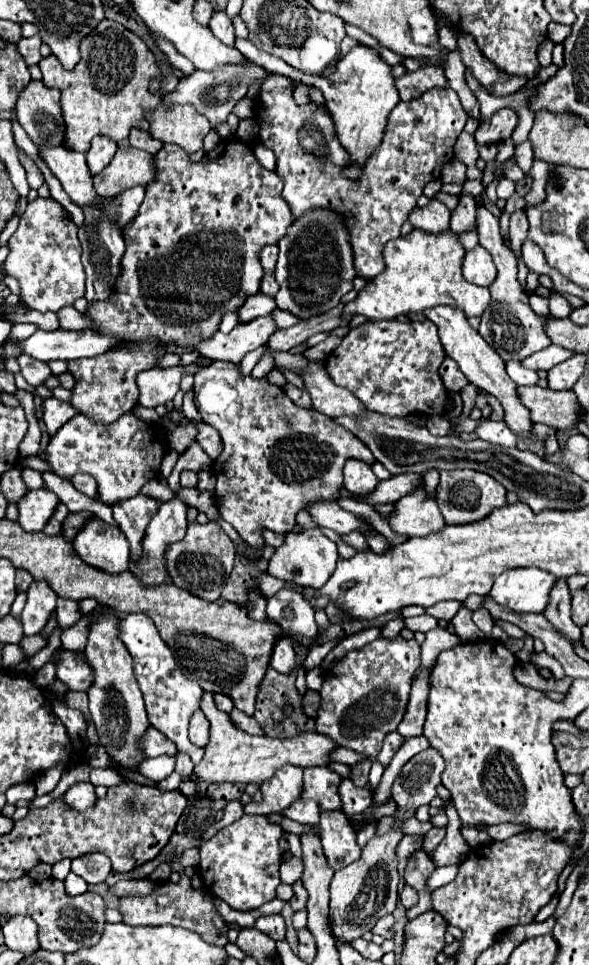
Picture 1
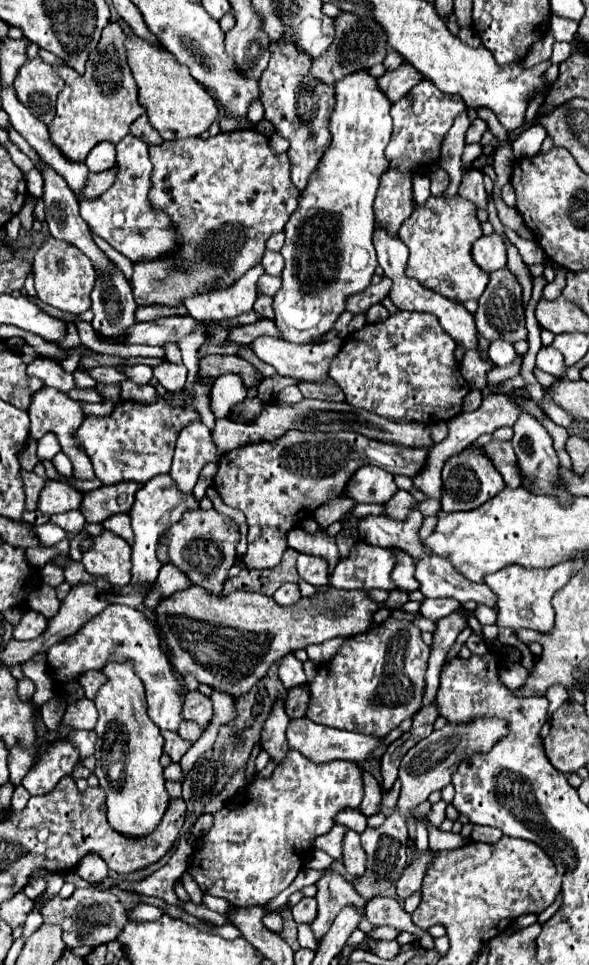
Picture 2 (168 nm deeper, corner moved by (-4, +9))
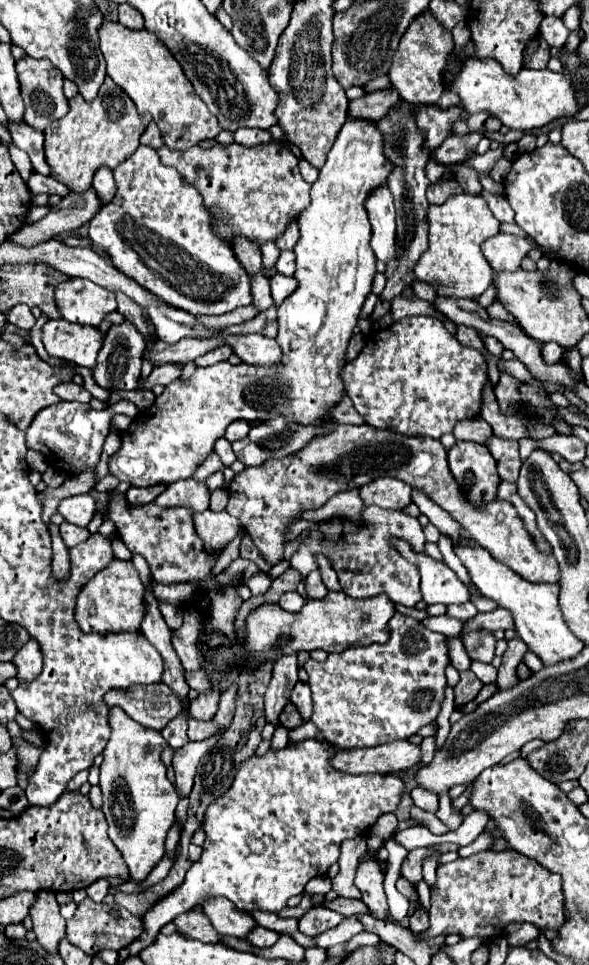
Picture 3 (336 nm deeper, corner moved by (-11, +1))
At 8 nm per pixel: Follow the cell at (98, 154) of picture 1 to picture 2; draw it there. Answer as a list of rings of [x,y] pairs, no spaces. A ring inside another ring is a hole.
[[[101,142],[97,144],[87,160],[85,160],[89,172],[105,172],[105,170],[111,170],[115,166],[115,146],[111,142]]]

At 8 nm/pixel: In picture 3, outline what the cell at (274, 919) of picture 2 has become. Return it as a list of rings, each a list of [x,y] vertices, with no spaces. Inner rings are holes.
[[[254,928],[248,936],[248,942],[254,944],[254,946],[260,946],[260,948],[268,948],[268,946],[274,946],[278,942],[280,934],[276,930],[268,930],[268,928]]]

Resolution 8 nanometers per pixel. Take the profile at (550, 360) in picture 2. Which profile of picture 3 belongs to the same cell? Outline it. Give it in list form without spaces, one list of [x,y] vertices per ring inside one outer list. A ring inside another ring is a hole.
[[[548,342],[548,344],[544,344],[544,348],[542,348],[542,360],[544,360],[544,364],[548,364],[548,366],[558,364],[558,362],[562,360],[562,354],[564,354],[564,350],[562,350],[558,344],[554,344],[554,342]]]

